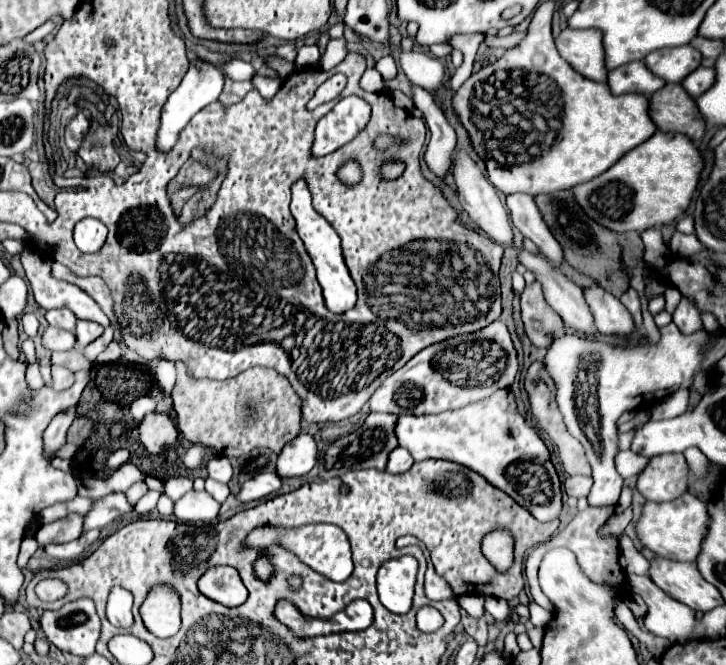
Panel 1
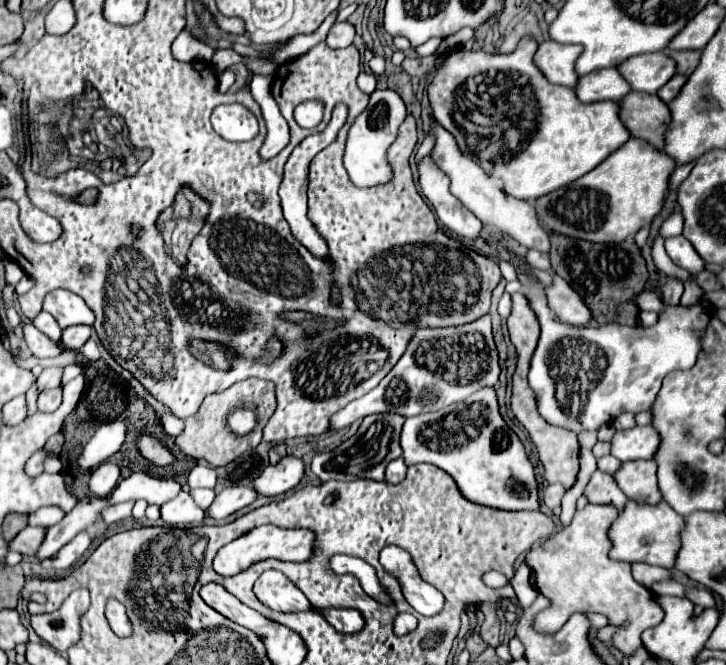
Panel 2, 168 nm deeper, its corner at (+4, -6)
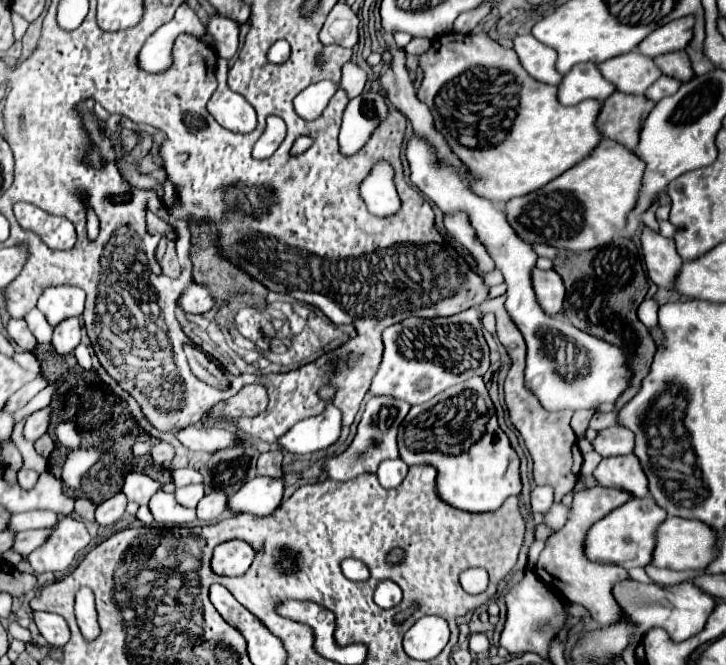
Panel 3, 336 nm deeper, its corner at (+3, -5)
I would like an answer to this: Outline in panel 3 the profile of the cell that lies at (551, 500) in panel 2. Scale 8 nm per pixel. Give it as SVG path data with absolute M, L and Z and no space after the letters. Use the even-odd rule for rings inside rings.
M535 486L531 490L531 502L529 504L531 504L533 519L537 526L542 523L543 514L553 504L553 488L551 486Z

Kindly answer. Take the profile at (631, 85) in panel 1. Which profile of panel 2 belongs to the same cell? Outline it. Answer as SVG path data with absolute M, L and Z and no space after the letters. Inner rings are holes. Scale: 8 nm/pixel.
M616 67L604 69L604 71L594 71L592 75L580 77L580 83L576 87L578 99L584 103L594 103L594 101L620 101L624 95L632 91L630 83L620 75Z

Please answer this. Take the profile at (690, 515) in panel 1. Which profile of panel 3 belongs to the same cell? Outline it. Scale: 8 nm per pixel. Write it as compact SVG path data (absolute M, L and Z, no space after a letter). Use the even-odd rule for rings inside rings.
M651 496L633 498L589 528L589 532L585 536L583 552L591 562L619 564L619 566L623 566L623 564L627 566L631 562L631 568L645 566L653 558L653 530L657 530L657 526L661 524L661 520L665 516L667 516L665 510L661 510L653 502Z

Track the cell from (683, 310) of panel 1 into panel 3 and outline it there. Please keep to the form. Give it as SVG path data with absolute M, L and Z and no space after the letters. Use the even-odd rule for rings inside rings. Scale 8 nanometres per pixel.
M643 226L641 230L641 254L649 278L659 288L669 288L671 278L681 268L681 256L675 250L673 238L665 238L659 232Z

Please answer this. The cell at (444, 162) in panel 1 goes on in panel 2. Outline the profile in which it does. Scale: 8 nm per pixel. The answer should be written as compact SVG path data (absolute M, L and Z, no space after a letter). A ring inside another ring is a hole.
M430 153L420 159L418 173L420 173L422 193L434 205L438 219L452 233L466 237L466 239L476 239L480 235L480 227L482 227L480 219L476 219L476 215L472 215L472 211L468 211L458 199L454 199L454 195L450 193L448 175L444 171L440 171L440 167L436 165L436 161L432 159Z

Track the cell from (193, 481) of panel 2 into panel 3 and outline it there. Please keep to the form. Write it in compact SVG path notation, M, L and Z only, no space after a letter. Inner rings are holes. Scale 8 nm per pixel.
M193 468L171 470L171 476L173 476L175 486L187 486L187 484L201 484L203 482L203 476Z

